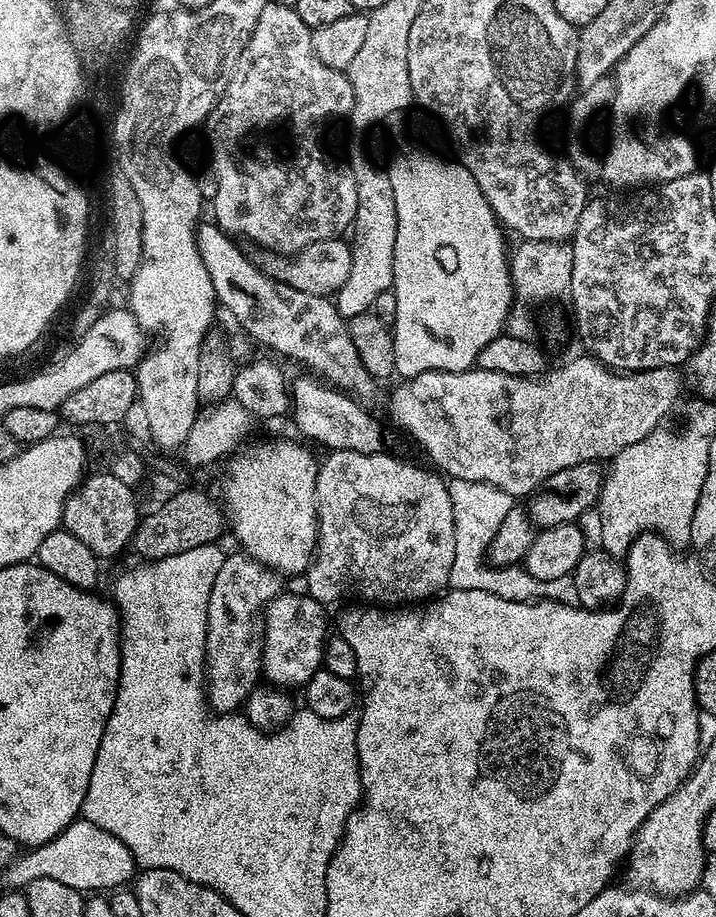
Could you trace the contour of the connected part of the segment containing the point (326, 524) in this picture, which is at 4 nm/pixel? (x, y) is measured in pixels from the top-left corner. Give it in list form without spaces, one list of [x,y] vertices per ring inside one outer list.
[[[338,449],[329,451],[325,460],[319,465],[316,474],[316,518],[318,521],[318,535],[316,537],[316,550],[308,565],[306,579],[308,579],[307,595],[313,596],[319,604],[331,606],[339,602],[343,596],[357,596],[360,602],[371,602],[376,606],[412,606],[417,602],[427,601],[441,591],[440,587],[448,584],[448,575],[454,564],[455,526],[454,510],[451,504],[449,485],[435,471],[423,472],[412,464],[403,464],[392,456],[387,456],[387,451],[381,450],[374,453],[356,453],[354,450]]]

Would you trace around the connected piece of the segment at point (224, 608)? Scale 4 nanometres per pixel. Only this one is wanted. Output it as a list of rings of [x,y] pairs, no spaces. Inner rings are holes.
[[[247,554],[225,555],[214,590],[210,590],[206,618],[206,704],[213,713],[232,714],[243,709],[248,695],[261,677],[260,646],[262,643],[262,613],[274,597],[281,595],[281,573],[273,572]]]

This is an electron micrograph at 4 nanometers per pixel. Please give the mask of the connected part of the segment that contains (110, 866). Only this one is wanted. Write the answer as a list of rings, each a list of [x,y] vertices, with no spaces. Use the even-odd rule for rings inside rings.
[[[77,818],[60,835],[45,844],[37,844],[3,869],[3,887],[8,890],[24,890],[38,878],[54,878],[74,890],[85,894],[100,894],[105,890],[116,890],[128,879],[137,875],[138,865],[131,850],[114,834],[94,826],[89,820]]]

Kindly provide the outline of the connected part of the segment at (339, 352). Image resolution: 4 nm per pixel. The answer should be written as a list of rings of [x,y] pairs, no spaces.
[[[204,223],[196,225],[196,245],[223,311],[225,308],[256,339],[284,356],[301,360],[317,372],[317,377],[325,376],[324,380],[337,389],[351,390],[355,384],[369,383],[368,372],[350,340],[346,320],[329,297],[294,290],[288,284],[280,283],[275,275],[259,272],[219,224]]]

